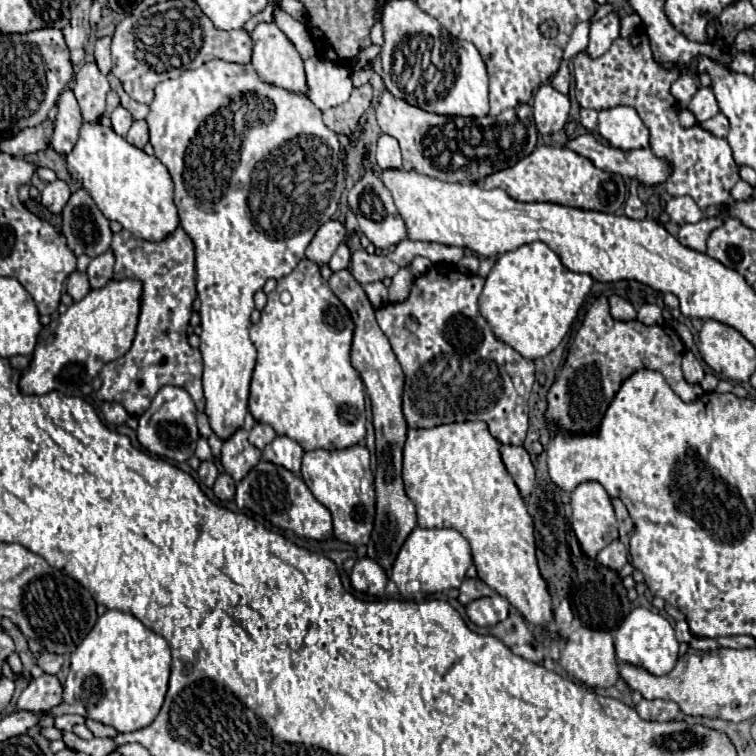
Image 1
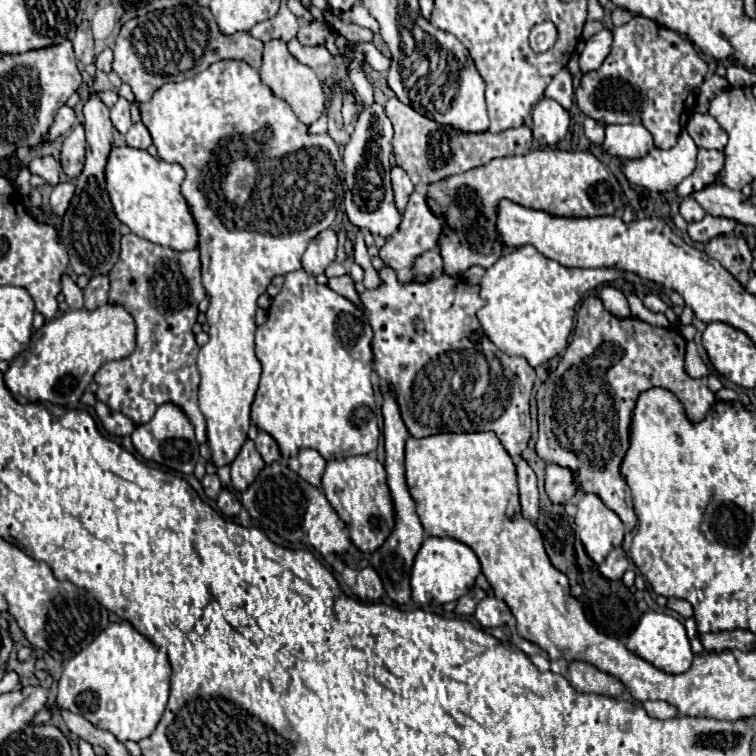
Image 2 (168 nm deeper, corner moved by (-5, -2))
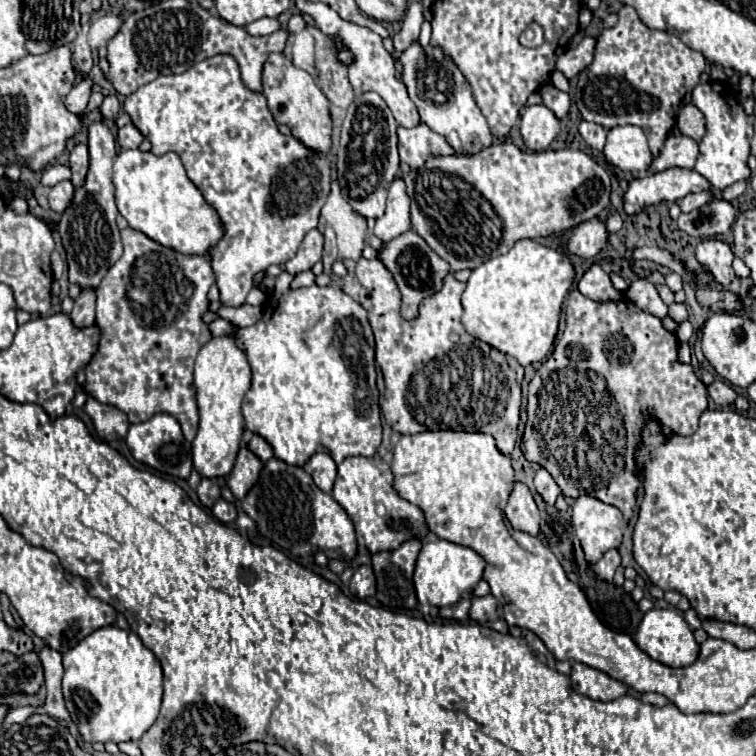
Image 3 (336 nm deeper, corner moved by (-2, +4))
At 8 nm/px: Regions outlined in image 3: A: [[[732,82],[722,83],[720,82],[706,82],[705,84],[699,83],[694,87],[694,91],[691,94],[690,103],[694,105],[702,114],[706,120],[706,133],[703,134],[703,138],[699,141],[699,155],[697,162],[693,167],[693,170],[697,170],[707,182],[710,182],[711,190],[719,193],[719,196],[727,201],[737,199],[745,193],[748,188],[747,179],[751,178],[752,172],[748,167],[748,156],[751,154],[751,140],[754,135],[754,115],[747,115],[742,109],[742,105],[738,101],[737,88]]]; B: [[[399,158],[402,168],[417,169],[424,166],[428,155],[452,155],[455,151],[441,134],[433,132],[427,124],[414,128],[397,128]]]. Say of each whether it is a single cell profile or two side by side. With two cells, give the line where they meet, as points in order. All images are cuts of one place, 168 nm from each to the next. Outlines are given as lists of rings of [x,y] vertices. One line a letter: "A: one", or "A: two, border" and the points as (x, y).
A: two, border (746, 181), (735, 181), (719, 193)
B: one

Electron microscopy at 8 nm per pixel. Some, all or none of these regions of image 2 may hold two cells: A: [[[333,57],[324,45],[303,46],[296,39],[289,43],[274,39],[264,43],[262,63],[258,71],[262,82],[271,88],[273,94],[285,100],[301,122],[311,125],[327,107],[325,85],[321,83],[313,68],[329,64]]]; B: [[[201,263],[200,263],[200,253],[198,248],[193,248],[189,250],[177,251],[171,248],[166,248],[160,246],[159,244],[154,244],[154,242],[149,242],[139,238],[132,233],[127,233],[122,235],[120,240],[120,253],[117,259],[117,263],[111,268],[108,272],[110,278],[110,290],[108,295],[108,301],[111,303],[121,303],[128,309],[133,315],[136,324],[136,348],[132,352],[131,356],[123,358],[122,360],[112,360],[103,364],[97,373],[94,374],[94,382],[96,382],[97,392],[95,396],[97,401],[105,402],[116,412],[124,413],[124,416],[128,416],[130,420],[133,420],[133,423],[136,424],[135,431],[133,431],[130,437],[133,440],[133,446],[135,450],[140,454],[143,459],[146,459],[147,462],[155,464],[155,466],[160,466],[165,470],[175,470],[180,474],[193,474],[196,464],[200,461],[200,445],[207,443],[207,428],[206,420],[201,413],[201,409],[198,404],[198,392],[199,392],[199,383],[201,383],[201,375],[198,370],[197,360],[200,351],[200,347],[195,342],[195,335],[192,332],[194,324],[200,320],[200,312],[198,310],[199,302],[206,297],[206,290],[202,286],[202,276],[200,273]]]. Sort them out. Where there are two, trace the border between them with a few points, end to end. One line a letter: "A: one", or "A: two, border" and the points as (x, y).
A: two, border (287, 43), (287, 49), (302, 63), (312, 68)
B: two, border (136, 425), (149, 421), (161, 403), (173, 400), (191, 421), (195, 439), (200, 444)

